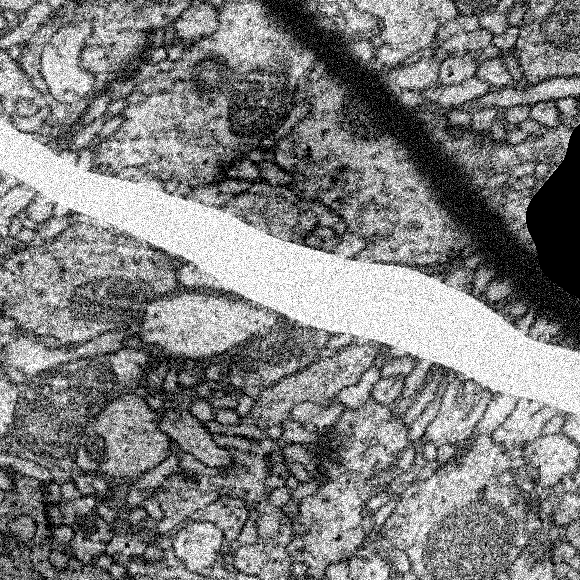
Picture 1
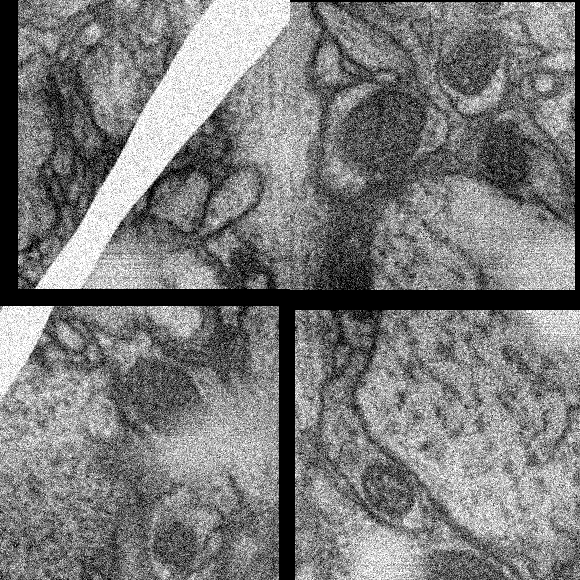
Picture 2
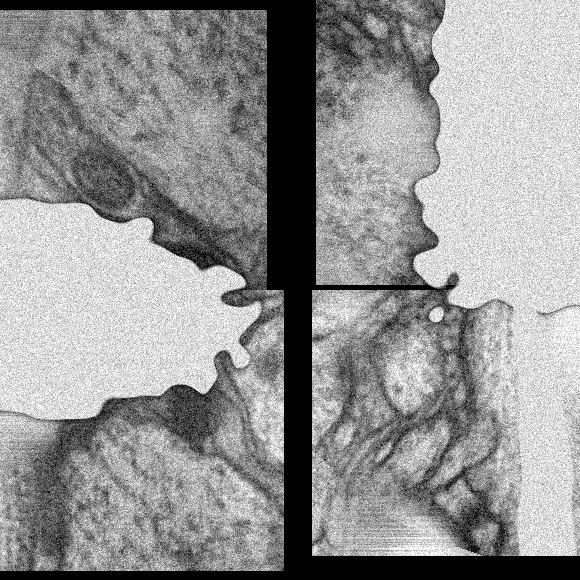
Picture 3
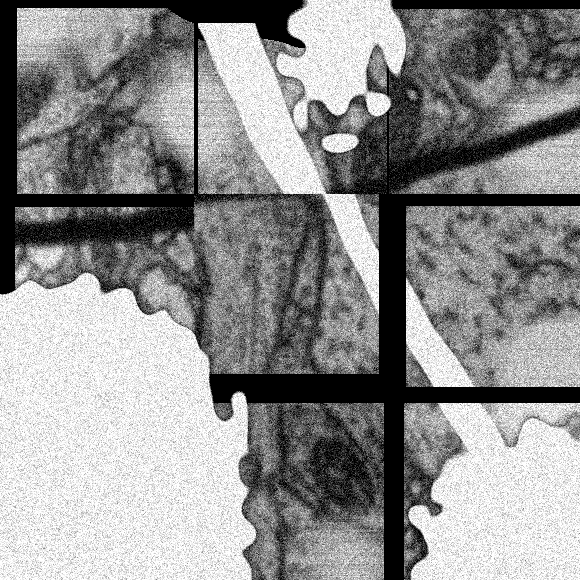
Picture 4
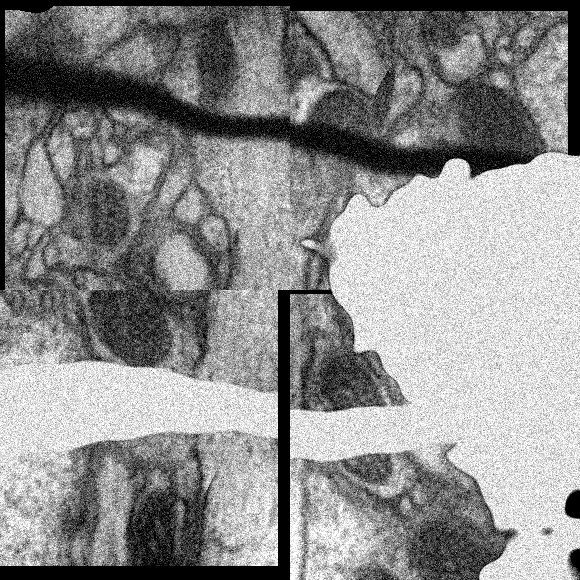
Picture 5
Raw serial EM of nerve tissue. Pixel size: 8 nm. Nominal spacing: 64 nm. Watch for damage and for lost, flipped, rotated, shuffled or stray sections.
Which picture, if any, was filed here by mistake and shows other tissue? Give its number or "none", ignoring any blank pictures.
1

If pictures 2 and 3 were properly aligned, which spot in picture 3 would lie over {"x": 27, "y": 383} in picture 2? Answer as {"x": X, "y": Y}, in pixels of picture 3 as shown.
{"x": 332, "y": 72}

